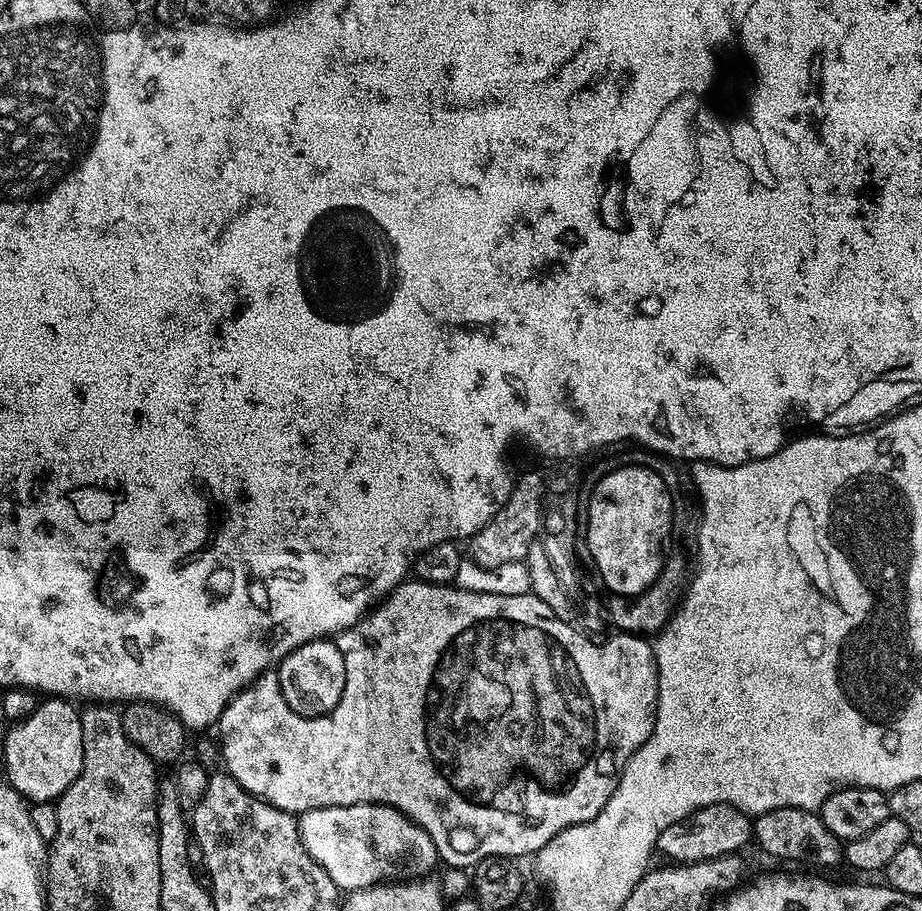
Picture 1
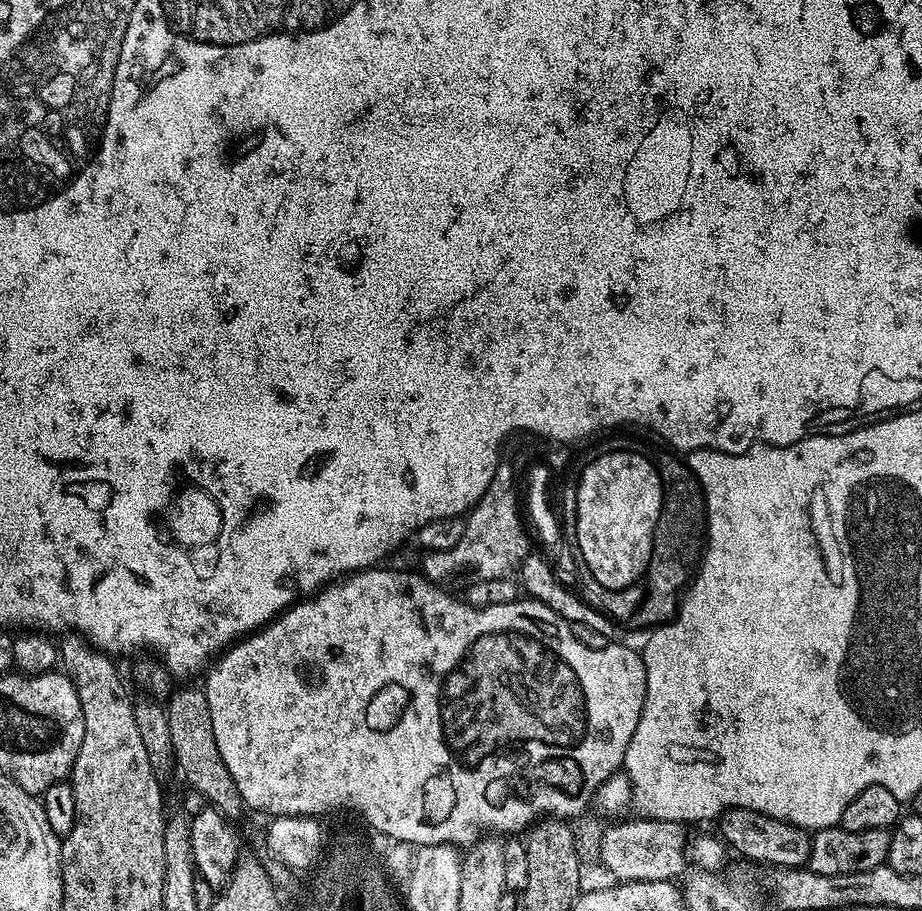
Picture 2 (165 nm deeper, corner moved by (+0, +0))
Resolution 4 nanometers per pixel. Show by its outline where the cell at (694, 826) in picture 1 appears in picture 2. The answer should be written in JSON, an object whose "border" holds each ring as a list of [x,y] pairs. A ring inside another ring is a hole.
{"border":[[[635,819],[609,823],[612,825],[600,836],[600,860],[604,863],[605,870],[613,876],[611,879],[616,882],[654,882],[675,881],[676,876],[683,877],[684,867],[689,867],[690,864],[690,836],[684,833],[685,825],[678,820]]]}

